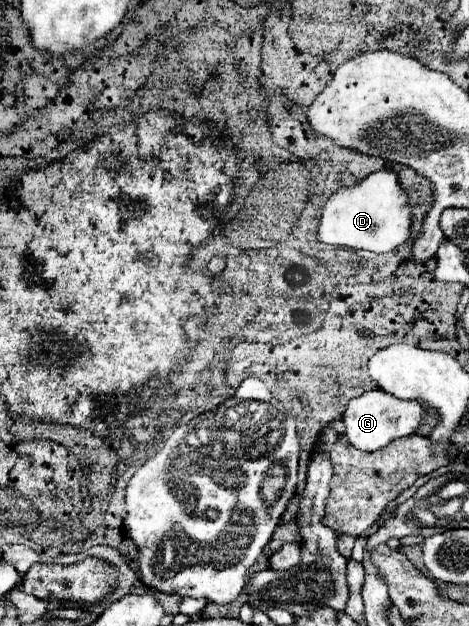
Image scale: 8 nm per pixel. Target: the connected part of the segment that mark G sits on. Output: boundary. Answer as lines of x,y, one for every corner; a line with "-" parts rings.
369,390
369,392
363,392
361,396
349,400
347,410
343,414
345,434
355,448
365,450
365,452
375,452
379,448
383,448
385,444
393,442
395,438
415,434
421,414
423,414
423,408
417,402
399,400
391,394
383,394
383,390

